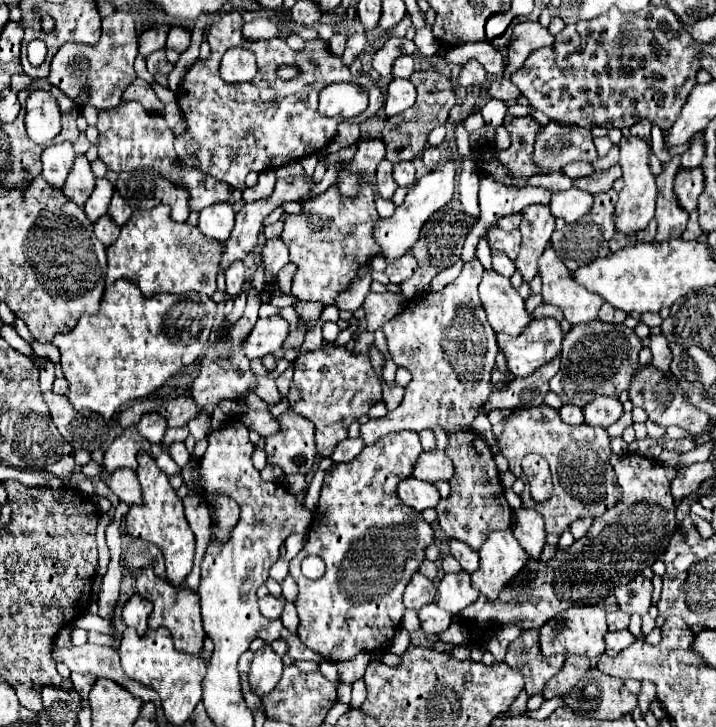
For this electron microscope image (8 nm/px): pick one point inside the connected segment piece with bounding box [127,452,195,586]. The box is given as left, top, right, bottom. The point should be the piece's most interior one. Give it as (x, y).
(160, 520)

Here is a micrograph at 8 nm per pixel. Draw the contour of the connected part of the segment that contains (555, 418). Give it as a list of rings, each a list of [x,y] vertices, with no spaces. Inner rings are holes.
[[[541,404],[533,410],[521,408],[507,420],[503,434],[499,436],[499,452],[507,458],[509,472],[513,472],[523,482],[525,482],[525,474],[521,470],[521,458],[525,454],[537,452],[549,462],[551,474],[553,474],[553,488],[555,488],[553,496],[547,502],[537,504],[531,500],[527,486],[519,494],[523,508],[539,510],[539,514],[545,520],[547,534],[551,534],[551,532],[563,534],[563,530],[571,522],[575,522],[583,516],[599,518],[609,508],[613,508],[621,498],[615,470],[609,464],[609,458],[613,454],[611,446],[609,446],[609,434],[603,428],[595,428],[595,426],[587,426],[587,424],[581,424],[577,428],[569,426],[559,418],[557,410],[553,410],[545,404]],[[559,456],[561,456],[561,474],[557,472]]]

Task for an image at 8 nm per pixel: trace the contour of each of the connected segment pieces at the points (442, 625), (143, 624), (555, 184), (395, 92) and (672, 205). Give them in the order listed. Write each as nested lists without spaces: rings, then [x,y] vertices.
[[[437,604],[423,606],[419,610],[419,620],[421,620],[421,630],[427,636],[437,636],[451,626],[451,614],[443,612]]]
[[[133,594],[123,608],[123,620],[127,626],[133,626],[137,634],[143,636],[143,632],[147,630],[147,618],[151,610],[153,610],[153,604],[149,600],[145,600],[139,594]]]
[[[551,172],[551,174],[537,174],[533,178],[527,180],[529,186],[543,186],[551,192],[557,192],[557,190],[567,190],[573,186],[573,180],[569,176],[565,176],[563,172]]]
[[[393,78],[389,88],[387,88],[387,98],[385,98],[385,116],[397,116],[399,112],[411,108],[411,104],[415,102],[415,86],[409,80],[401,80],[401,78]]]
[[[673,156],[671,162],[663,164],[663,174],[657,178],[657,242],[669,240],[669,238],[681,238],[681,234],[687,228],[689,214],[679,208],[677,198],[673,194],[673,180],[679,170],[679,156]]]

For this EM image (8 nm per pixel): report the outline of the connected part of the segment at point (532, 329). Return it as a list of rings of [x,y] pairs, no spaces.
[[[541,318],[531,320],[519,336],[497,334],[499,348],[507,356],[507,366],[515,378],[525,378],[535,372],[547,360],[553,360],[561,352],[563,332],[557,320]]]

